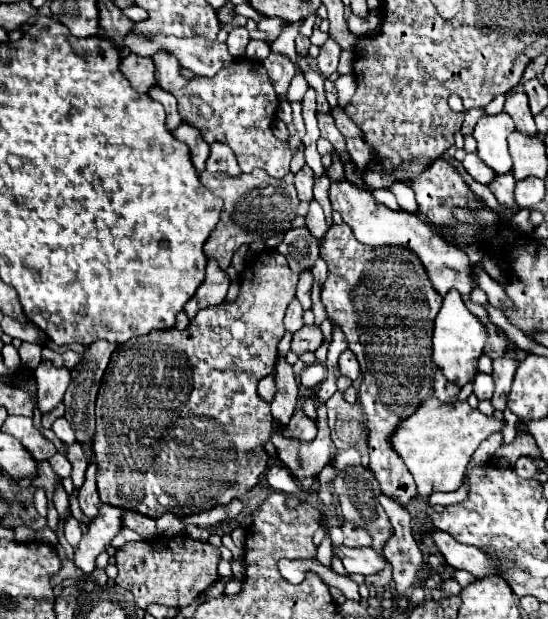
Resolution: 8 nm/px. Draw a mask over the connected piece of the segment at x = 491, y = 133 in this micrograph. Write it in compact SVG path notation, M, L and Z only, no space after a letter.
M505 111L483 115L475 125L473 137L477 139L477 153L495 173L511 171L511 155L507 149L507 135L511 131L515 131L515 123Z

